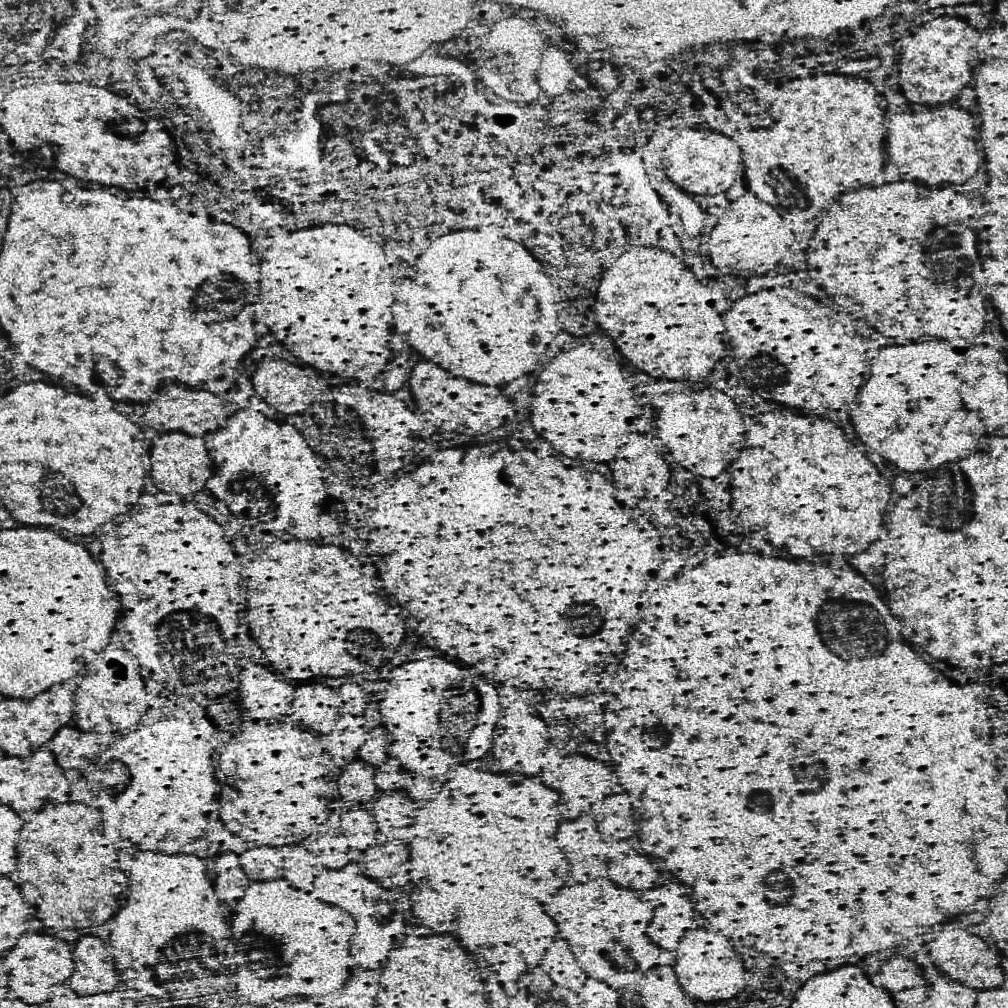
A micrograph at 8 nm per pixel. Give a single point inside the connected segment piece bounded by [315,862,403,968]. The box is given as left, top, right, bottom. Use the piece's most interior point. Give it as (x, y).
(379, 923)

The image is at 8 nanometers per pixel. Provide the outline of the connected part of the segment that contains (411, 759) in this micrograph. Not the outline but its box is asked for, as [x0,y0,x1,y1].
[381,656,499,778]

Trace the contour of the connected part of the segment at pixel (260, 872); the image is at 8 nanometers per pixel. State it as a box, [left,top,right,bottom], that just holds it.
[239,848,283,882]

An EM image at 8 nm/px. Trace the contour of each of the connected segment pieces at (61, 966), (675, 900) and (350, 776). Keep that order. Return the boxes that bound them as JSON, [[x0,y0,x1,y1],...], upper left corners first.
[[5,932,73,1004],[647,882,691,950],[337,760,375,802]]

